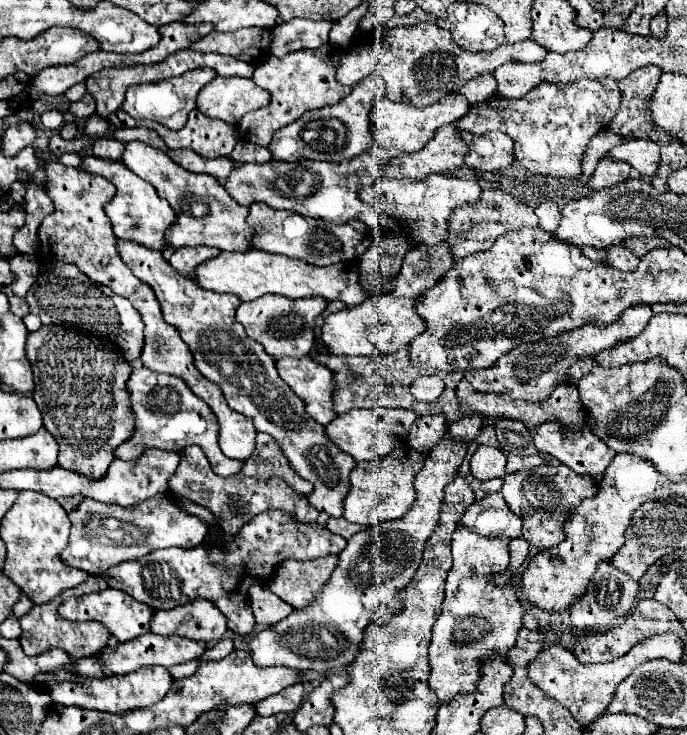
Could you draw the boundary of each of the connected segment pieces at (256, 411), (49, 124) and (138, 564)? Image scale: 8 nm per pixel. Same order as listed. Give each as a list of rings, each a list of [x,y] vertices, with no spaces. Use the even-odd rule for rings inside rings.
[[[117,241],[117,249],[135,277],[145,281],[159,297],[165,321],[173,325],[181,333],[181,339],[189,345],[195,357],[195,367],[209,381],[221,387],[223,397],[233,411],[251,417],[257,431],[269,433],[281,445],[293,469],[315,485],[313,493],[309,495],[309,503],[317,511],[325,511],[331,517],[341,517],[343,499],[349,493],[349,473],[357,461],[339,451],[339,447],[327,439],[325,427],[307,415],[305,403],[279,377],[275,359],[265,353],[261,343],[245,335],[243,327],[235,321],[235,311],[241,305],[241,299],[237,295],[201,289],[191,279],[177,275],[177,271],[173,271],[169,261],[165,261],[159,251],[131,241]]]
[[[45,111],[43,115],[41,115],[41,121],[43,121],[43,125],[49,129],[49,131],[55,131],[55,129],[59,129],[61,125],[63,125],[63,113],[59,113],[59,111]]]
[[[279,509],[259,513],[237,535],[219,533],[215,539],[227,551],[227,567],[211,567],[211,561],[207,559],[207,547],[201,543],[195,549],[170,547],[153,551],[141,561],[125,561],[109,569],[103,579],[109,587],[131,595],[139,603],[149,605],[153,611],[173,609],[199,597],[207,599],[227,617],[227,629],[239,637],[247,637],[255,629],[255,617],[249,605],[251,585],[269,583],[275,567],[287,559],[311,561],[323,555],[339,555],[347,543],[341,535],[327,531],[319,523],[299,523],[295,515]]]

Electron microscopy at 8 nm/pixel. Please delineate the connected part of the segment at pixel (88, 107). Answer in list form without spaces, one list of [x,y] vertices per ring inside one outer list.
[[[85,93],[81,101],[75,101],[75,103],[67,105],[67,111],[71,115],[75,115],[75,117],[87,117],[87,115],[93,113],[93,109],[95,109],[95,101],[93,101],[93,97],[89,93]]]

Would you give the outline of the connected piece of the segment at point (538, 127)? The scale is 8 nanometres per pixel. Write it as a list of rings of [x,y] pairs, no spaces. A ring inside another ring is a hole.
[[[579,79],[575,83],[539,83],[521,99],[493,97],[477,103],[457,125],[461,131],[477,135],[503,131],[513,137],[515,157],[525,169],[531,173],[575,179],[575,175],[581,173],[581,159],[591,137],[605,129],[617,111],[619,87],[613,79]]]

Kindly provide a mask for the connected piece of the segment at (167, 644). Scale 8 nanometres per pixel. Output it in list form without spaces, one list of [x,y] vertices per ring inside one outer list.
[[[145,633],[139,635],[137,639],[125,641],[125,643],[115,643],[115,645],[107,645],[101,651],[101,661],[105,663],[105,667],[109,671],[113,671],[115,675],[123,675],[123,673],[133,673],[139,671],[143,667],[149,665],[161,665],[161,667],[171,667],[175,663],[185,663],[191,659],[199,659],[199,655],[203,655],[203,651],[207,649],[207,643],[199,643],[195,639],[183,639],[179,635],[173,637],[163,637],[163,635],[155,635],[155,633]]]

